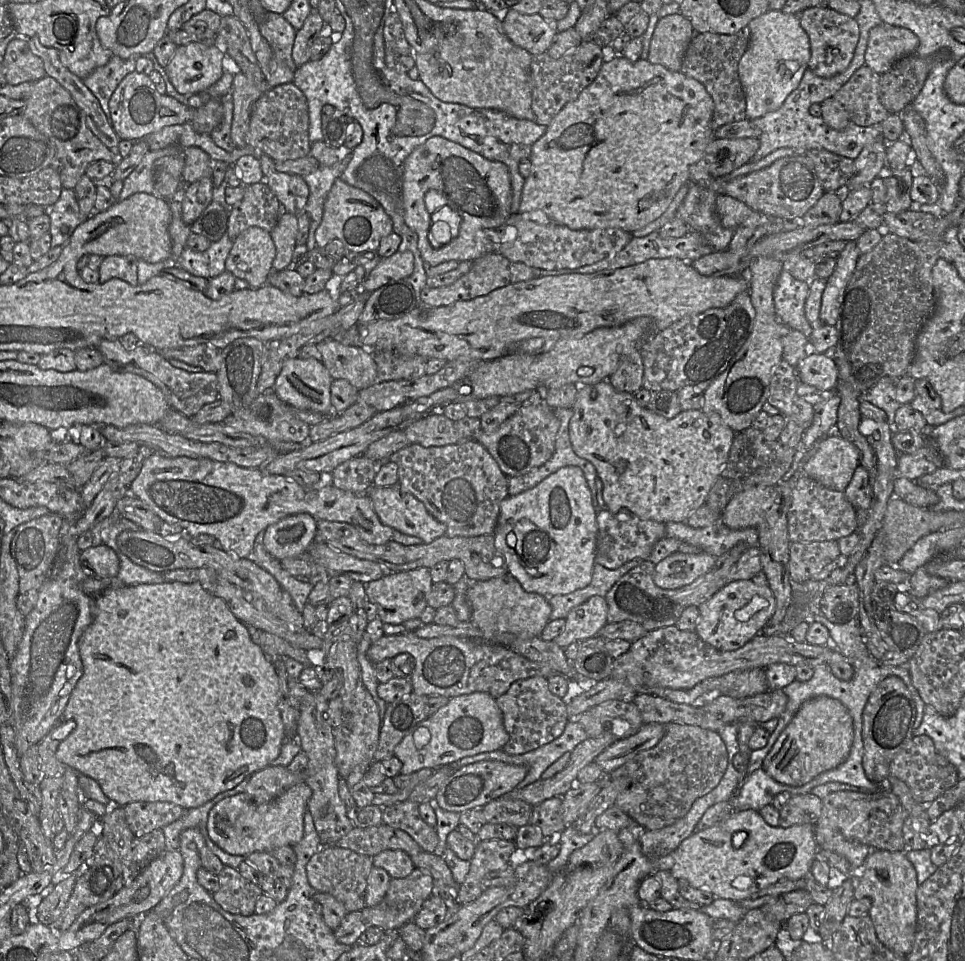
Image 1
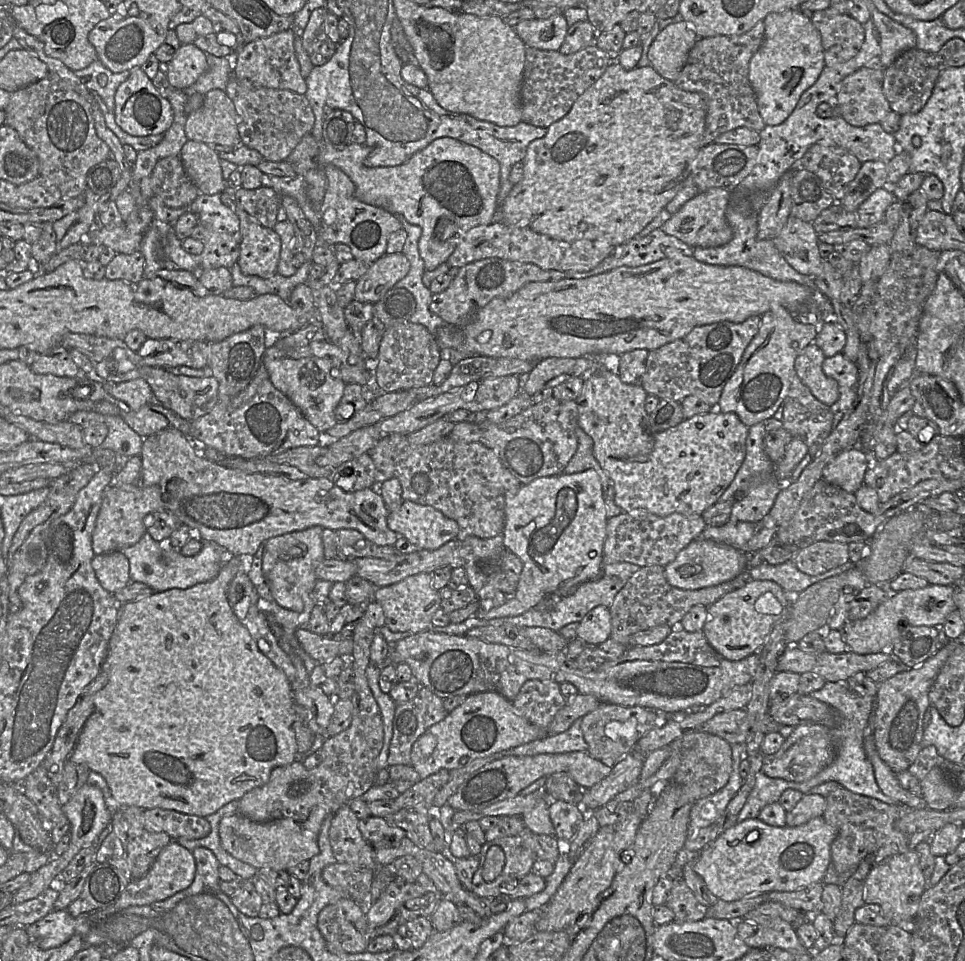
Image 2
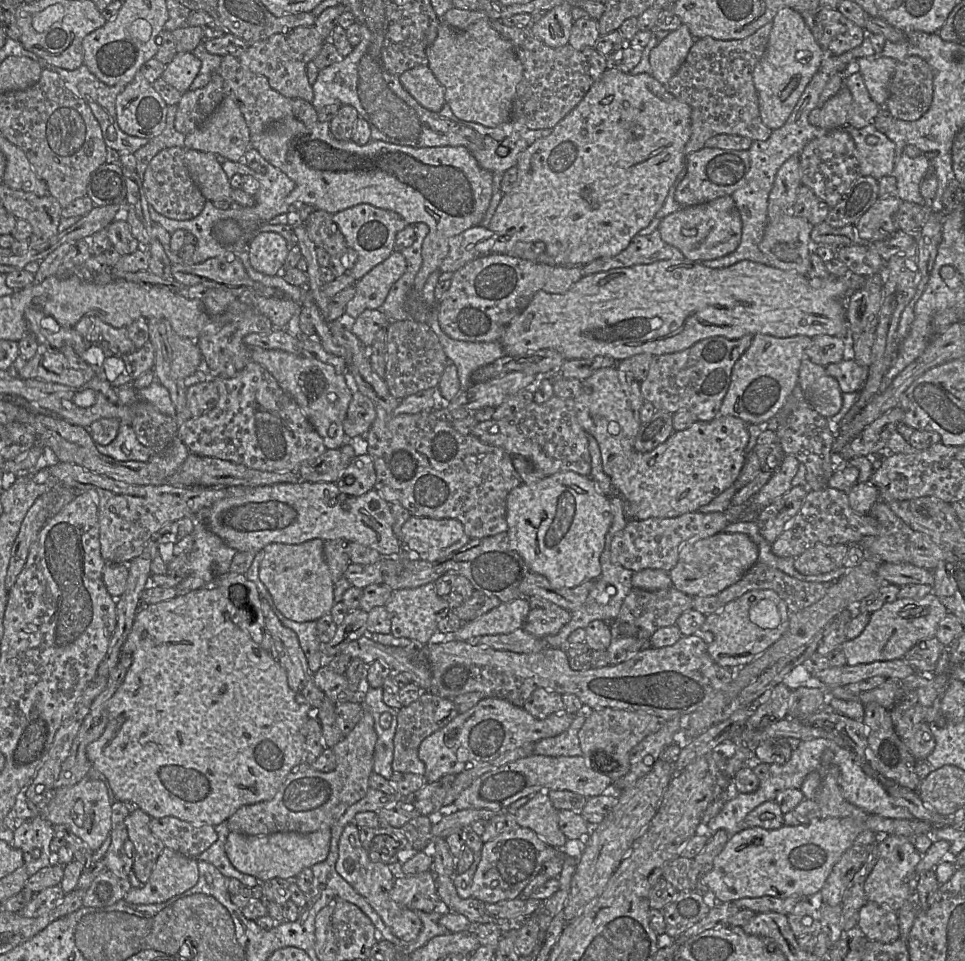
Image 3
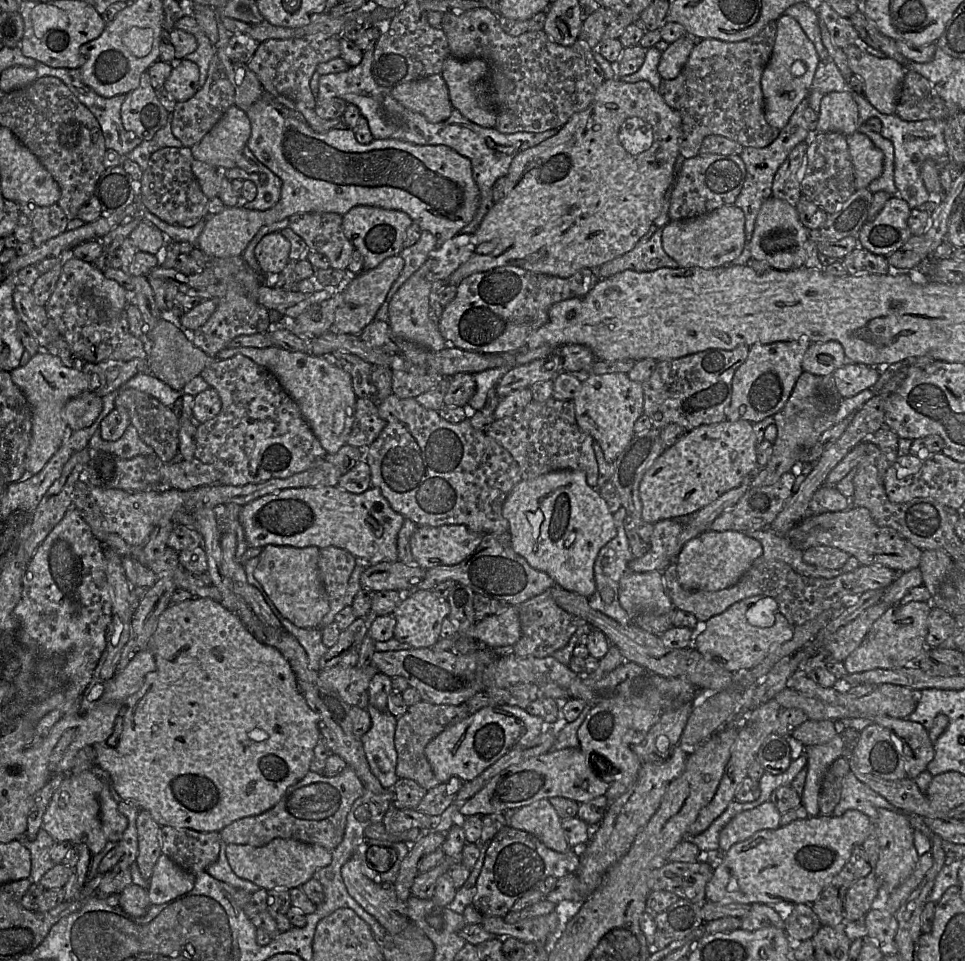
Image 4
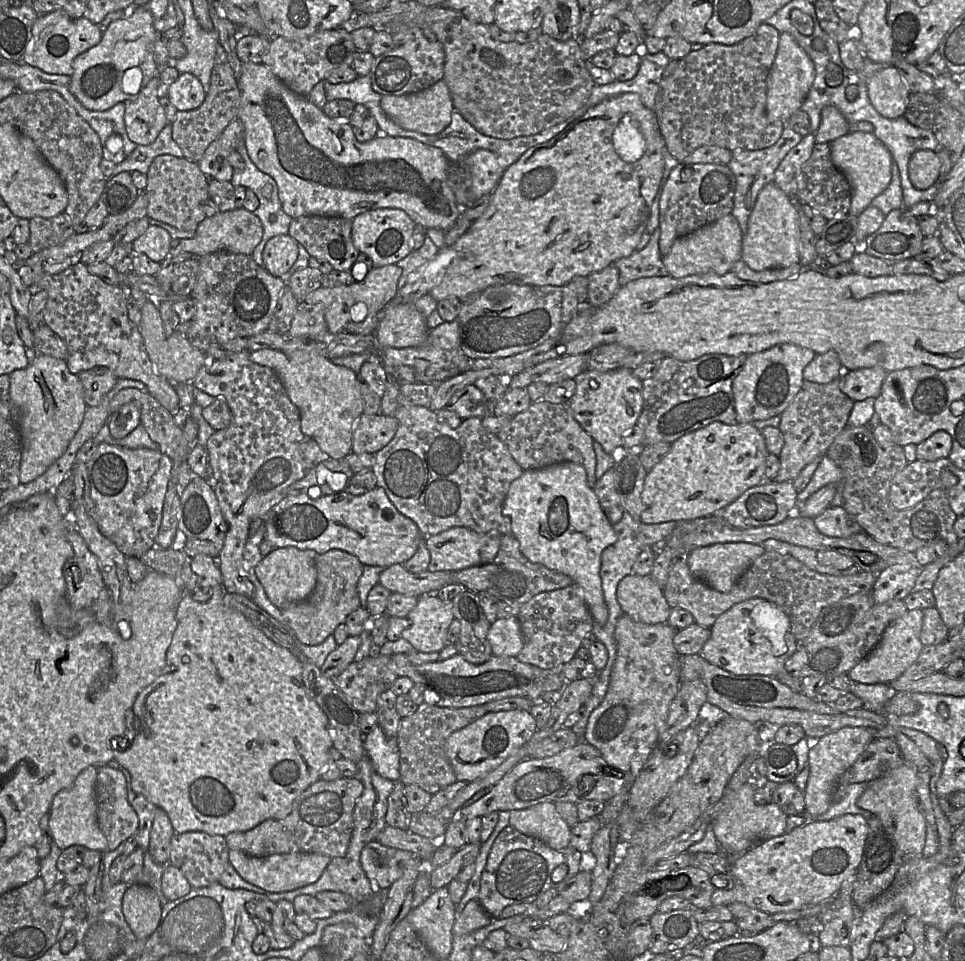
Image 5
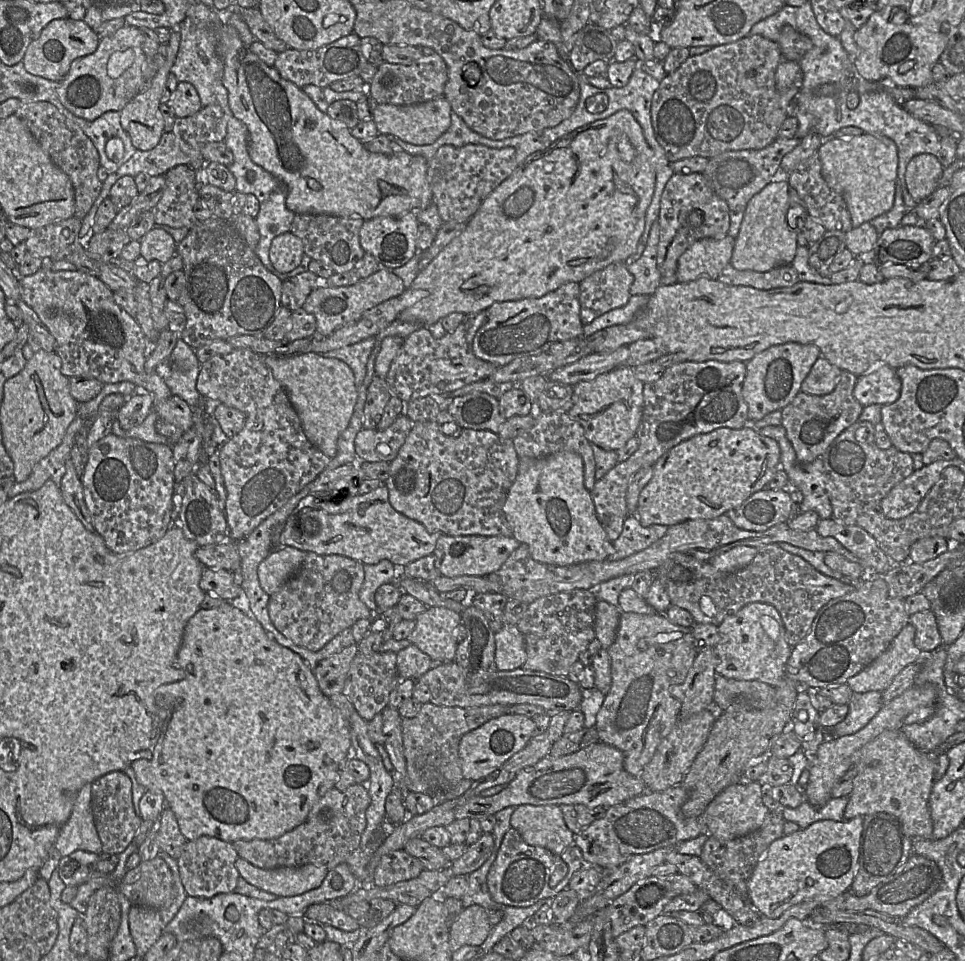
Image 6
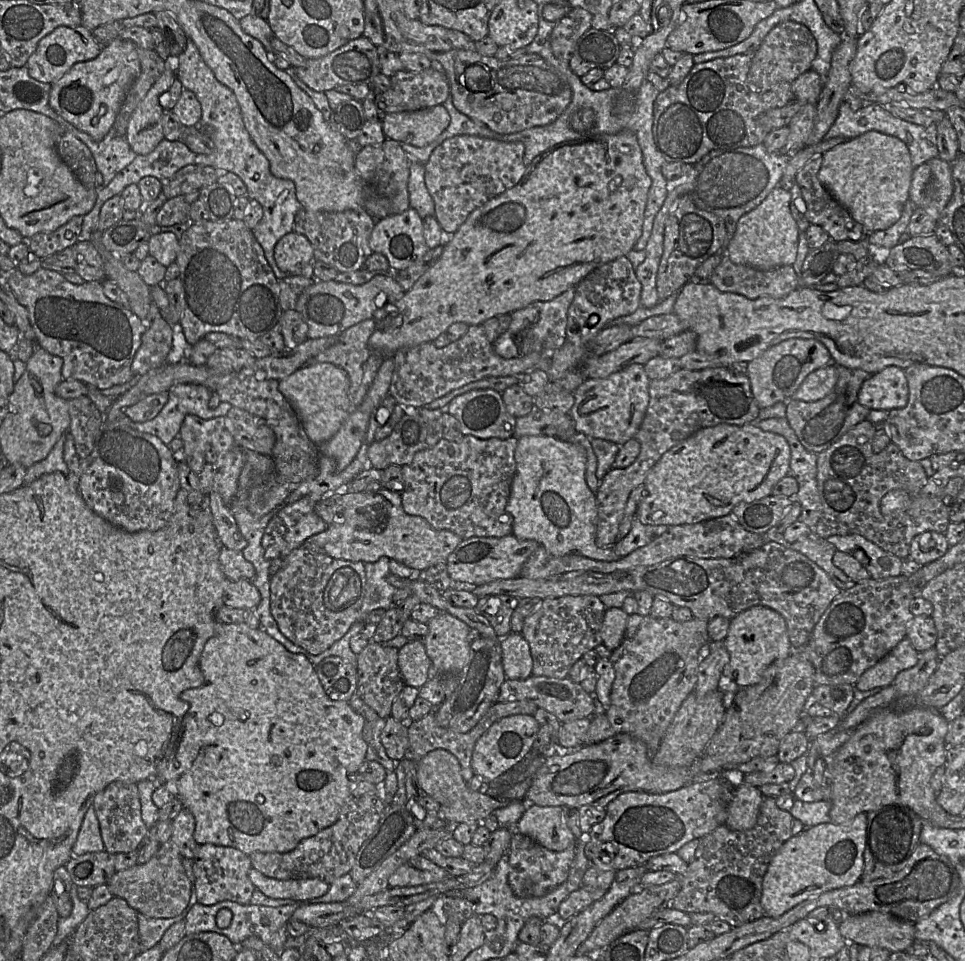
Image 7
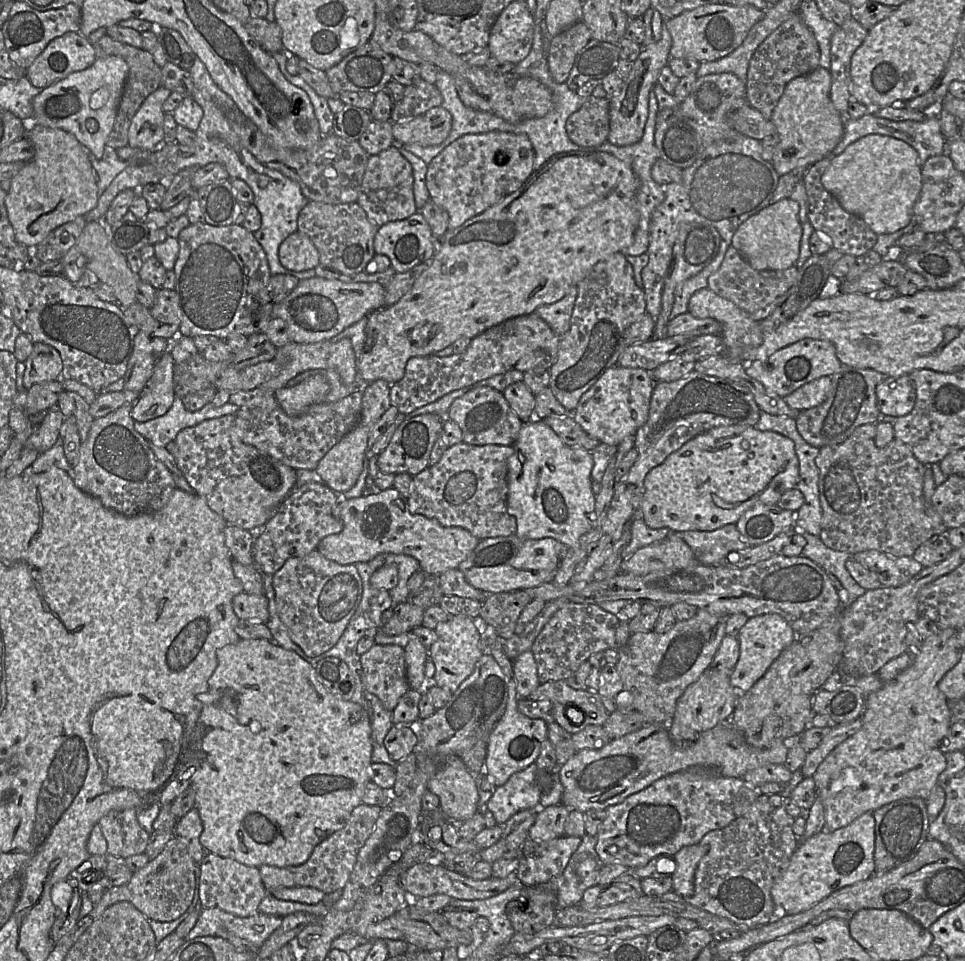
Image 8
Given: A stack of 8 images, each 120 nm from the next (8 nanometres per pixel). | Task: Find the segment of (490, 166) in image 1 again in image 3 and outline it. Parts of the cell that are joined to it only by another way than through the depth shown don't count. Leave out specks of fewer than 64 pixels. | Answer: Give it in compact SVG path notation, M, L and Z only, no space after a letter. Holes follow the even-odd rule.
M295 118L283 120L268 127L251 147L275 168L285 173L295 183L295 188L287 196L288 205L307 204L315 210L323 210L331 215L360 204L392 211L400 215L408 225L424 223L429 232L422 244L422 265L412 289L406 298L409 319L424 322L423 288L430 274L439 269L449 253L450 238L479 226L490 206L493 195L493 174L480 167L471 152L463 146L440 146L412 148L370 140L365 145L357 145L351 139L339 141L330 133L329 122L315 122L305 125Z

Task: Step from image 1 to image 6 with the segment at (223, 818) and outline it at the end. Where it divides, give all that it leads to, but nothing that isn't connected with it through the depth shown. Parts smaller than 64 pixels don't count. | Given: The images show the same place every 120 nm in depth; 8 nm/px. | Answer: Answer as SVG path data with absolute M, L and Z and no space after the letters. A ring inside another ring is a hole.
M242 857L236 859L235 866L247 882L276 896L295 896L315 889L328 872L326 866L315 864L263 869Z

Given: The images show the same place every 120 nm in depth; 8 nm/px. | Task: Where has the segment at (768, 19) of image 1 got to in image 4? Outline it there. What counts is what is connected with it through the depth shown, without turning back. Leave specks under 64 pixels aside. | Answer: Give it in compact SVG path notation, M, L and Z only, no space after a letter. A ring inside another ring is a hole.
M781 15L776 20L776 26L772 54L761 76L761 90L767 123L773 128L782 129L800 102L808 96L819 56L814 44L793 17Z

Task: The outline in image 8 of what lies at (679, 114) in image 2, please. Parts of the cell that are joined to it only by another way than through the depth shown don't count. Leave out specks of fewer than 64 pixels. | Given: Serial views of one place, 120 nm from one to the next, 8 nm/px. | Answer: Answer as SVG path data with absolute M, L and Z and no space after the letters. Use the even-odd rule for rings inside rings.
M580 146L579 150L552 157L540 169L534 171L517 191L467 220L460 227L448 230L438 241L437 253L430 261L429 267L418 277L411 289L395 304L379 308L367 315L366 341L358 364L358 378L365 384L381 379L393 385L404 377L406 364L410 358L436 354L461 337L472 339L508 319L532 314L541 305L561 300L571 288L578 286L597 263L612 254L625 251L633 243L639 221L639 214L635 208L638 188L639 180L631 166L608 152Z

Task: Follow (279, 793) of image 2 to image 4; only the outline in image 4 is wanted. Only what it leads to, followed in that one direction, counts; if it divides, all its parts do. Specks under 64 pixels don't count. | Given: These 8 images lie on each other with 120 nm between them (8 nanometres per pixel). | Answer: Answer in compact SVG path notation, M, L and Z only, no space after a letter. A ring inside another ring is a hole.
M350 766L339 774L327 777L309 770L295 784L287 788L281 799L265 812L237 819L219 831L226 844L264 846L275 838L298 840L316 844L333 851L342 841L346 817L353 802L365 788Z

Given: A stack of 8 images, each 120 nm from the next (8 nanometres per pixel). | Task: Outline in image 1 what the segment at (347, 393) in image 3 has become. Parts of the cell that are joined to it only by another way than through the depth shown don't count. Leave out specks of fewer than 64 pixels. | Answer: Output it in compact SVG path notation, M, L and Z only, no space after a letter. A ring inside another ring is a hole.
M296 356L284 361L273 388L279 399L292 408L333 416L334 410L331 404L330 393L333 380L321 361L318 361L314 357L304 359Z

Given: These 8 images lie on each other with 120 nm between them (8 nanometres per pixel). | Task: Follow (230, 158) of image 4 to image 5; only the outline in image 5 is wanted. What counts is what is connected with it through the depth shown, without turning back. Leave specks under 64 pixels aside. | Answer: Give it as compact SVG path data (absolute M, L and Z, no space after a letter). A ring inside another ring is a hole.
M235 118L208 146L202 159L197 163L200 170L209 179L230 182L234 168L228 162L228 156L232 151L236 151L240 140L244 140L244 126L241 120Z

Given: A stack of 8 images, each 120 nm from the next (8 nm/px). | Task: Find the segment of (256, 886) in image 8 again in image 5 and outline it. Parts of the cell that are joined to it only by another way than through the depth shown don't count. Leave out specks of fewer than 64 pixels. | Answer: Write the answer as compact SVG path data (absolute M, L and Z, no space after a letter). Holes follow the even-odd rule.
M203 831L175 832L170 842L169 862L183 873L193 888L201 888L218 882L229 862L229 850L224 835L210 835Z

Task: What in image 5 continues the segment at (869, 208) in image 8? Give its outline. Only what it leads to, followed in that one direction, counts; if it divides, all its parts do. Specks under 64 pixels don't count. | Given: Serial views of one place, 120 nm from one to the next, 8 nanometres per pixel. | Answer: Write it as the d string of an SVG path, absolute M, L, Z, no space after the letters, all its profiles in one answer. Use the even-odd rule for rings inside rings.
M849 132L829 144L832 162L846 176L852 188L850 213L859 217L874 198L889 186L893 157L873 132ZM924 149L916 151L909 161L909 178L918 190L926 190L940 178L941 160L937 153Z

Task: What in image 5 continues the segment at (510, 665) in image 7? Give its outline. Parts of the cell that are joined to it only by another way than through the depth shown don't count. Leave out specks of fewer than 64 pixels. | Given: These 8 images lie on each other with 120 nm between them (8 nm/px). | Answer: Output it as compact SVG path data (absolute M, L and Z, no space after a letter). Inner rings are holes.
M518 617L498 618L490 626L487 639L492 655L516 657L523 648L523 636Z

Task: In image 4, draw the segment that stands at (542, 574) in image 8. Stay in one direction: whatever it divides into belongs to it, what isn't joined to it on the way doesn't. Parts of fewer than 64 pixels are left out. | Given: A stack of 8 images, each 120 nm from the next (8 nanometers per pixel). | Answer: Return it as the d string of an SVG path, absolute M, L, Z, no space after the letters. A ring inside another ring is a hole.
M461 524L418 526L410 539L414 565L428 570L458 564L475 551L483 536Z

